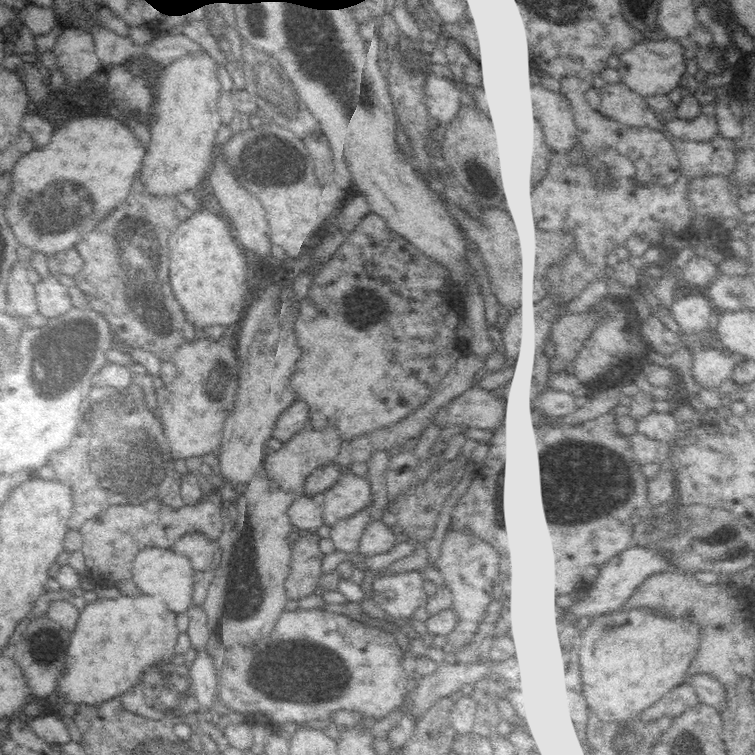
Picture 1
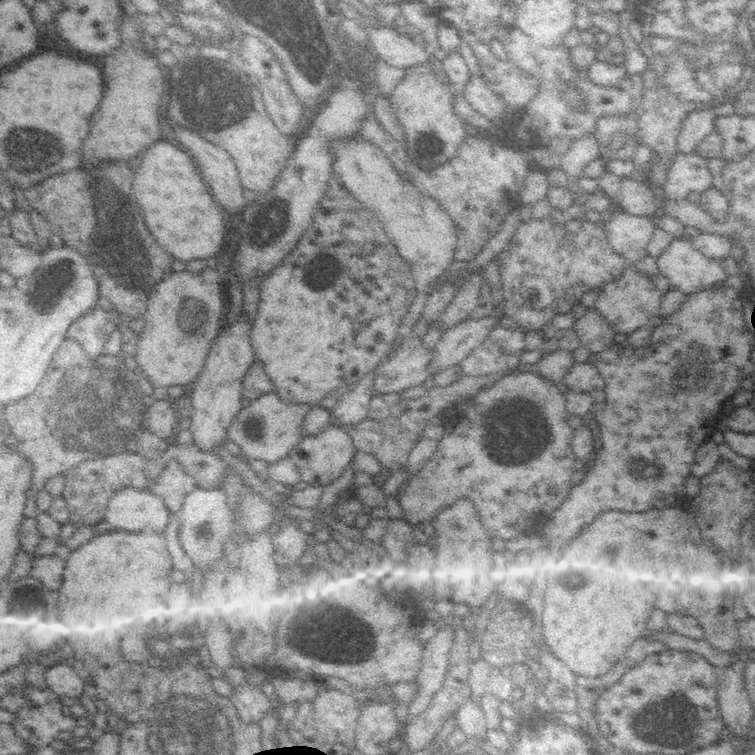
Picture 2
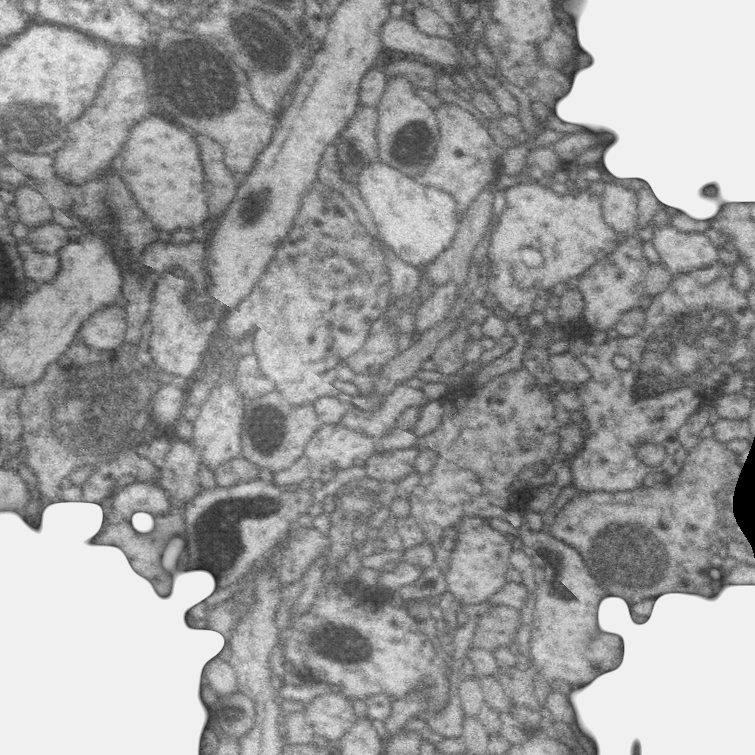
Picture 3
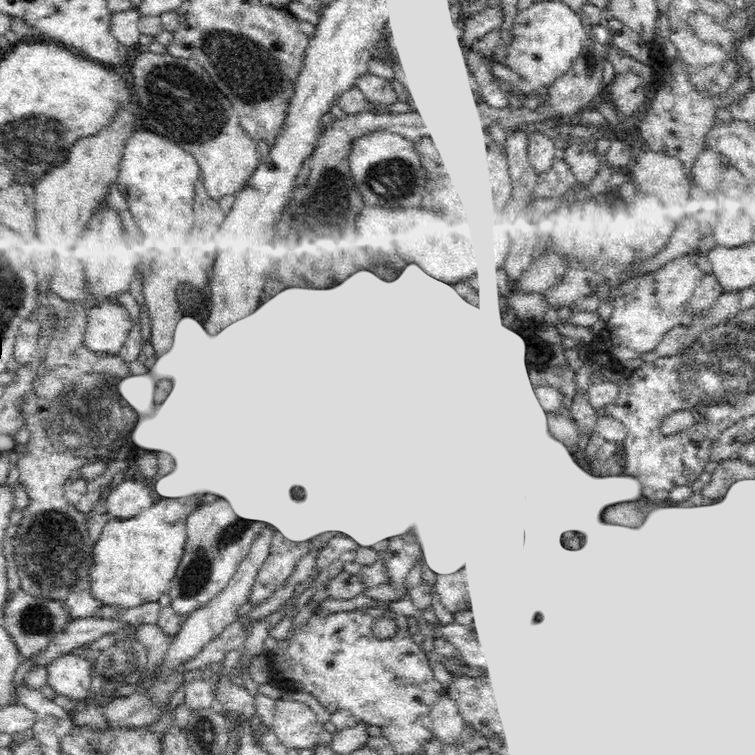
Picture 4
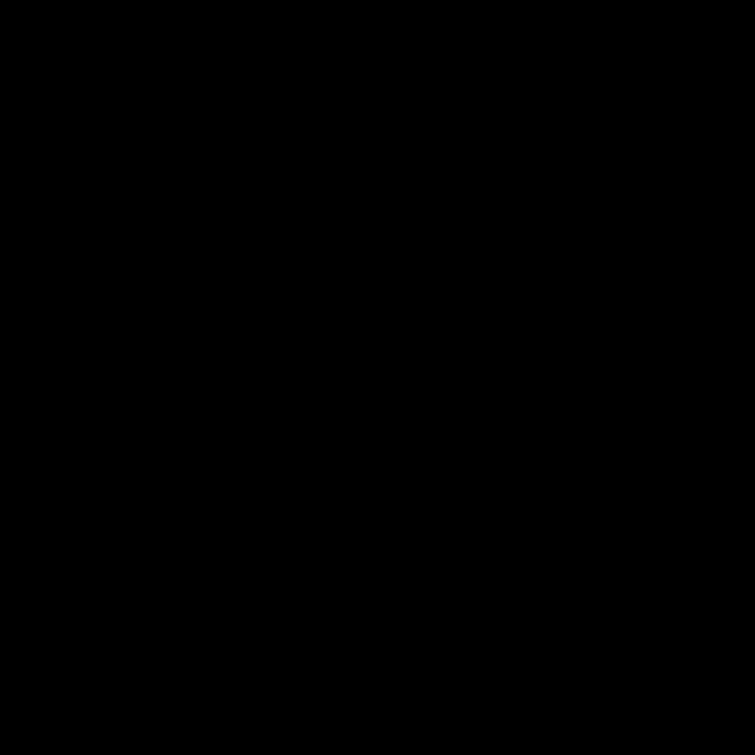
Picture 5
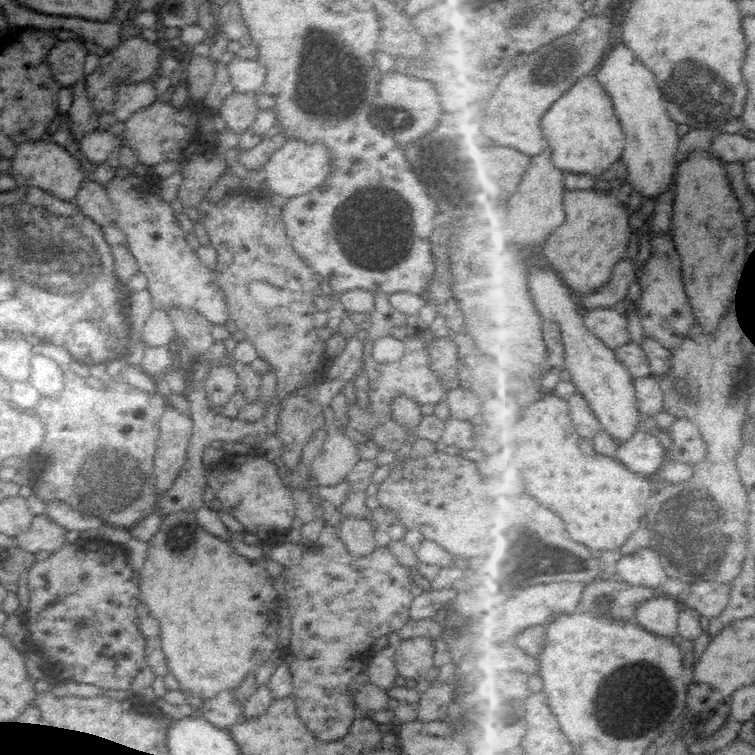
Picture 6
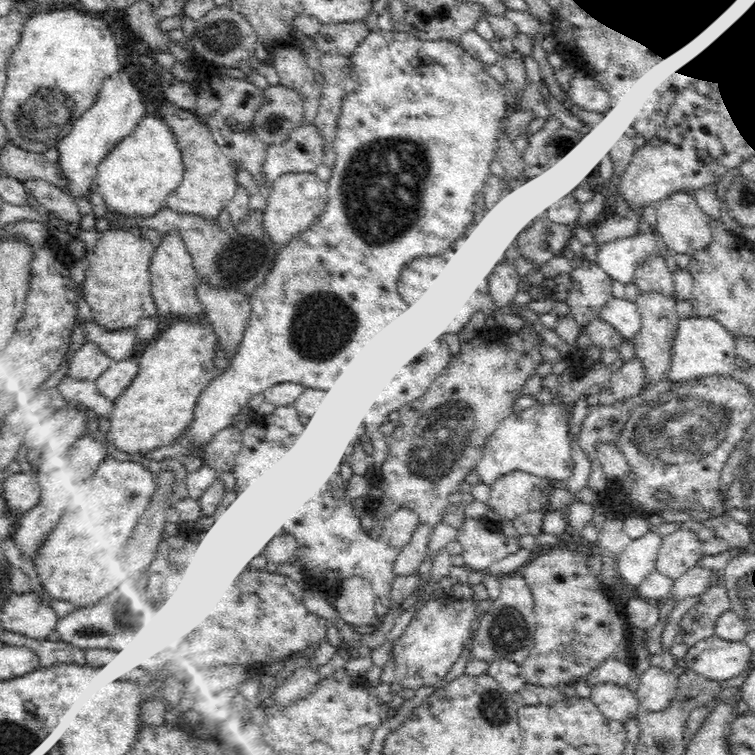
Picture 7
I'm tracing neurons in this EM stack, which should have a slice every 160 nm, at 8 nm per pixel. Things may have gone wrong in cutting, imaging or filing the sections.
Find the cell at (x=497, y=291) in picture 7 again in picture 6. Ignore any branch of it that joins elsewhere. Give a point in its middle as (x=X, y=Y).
(x=238, y=110)

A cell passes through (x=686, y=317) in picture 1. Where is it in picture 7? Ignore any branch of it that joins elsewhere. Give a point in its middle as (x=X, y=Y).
(x=620, y=261)

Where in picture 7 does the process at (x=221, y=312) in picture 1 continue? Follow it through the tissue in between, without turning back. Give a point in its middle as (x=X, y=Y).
(x=138, y=178)

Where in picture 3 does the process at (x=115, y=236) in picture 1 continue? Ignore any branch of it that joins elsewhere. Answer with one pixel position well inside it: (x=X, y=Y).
(x=120, y=231)

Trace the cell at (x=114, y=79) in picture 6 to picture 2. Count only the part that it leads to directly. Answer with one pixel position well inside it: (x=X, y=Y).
(x=635, y=195)

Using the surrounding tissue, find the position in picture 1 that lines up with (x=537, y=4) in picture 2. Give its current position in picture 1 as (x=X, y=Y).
(x=631, y=61)

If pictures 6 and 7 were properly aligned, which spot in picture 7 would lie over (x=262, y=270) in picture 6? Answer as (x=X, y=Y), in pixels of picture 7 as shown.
(x=452, y=412)

